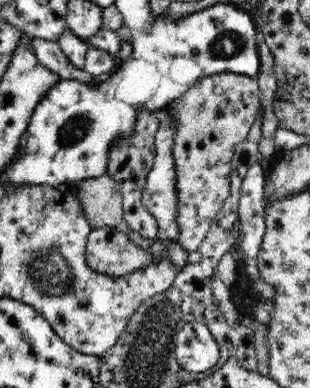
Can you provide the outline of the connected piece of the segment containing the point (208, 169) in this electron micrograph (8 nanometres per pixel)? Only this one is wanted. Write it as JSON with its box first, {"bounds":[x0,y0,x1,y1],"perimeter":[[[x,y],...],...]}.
{"bounds":[168,72,261,253],"perimeter":[[[222,72],[203,77],[168,108],[169,119],[173,121],[171,155],[177,199],[175,224],[178,237],[174,243],[188,253],[199,252],[214,217],[230,193],[233,155],[260,115],[261,93],[255,78]]]}

